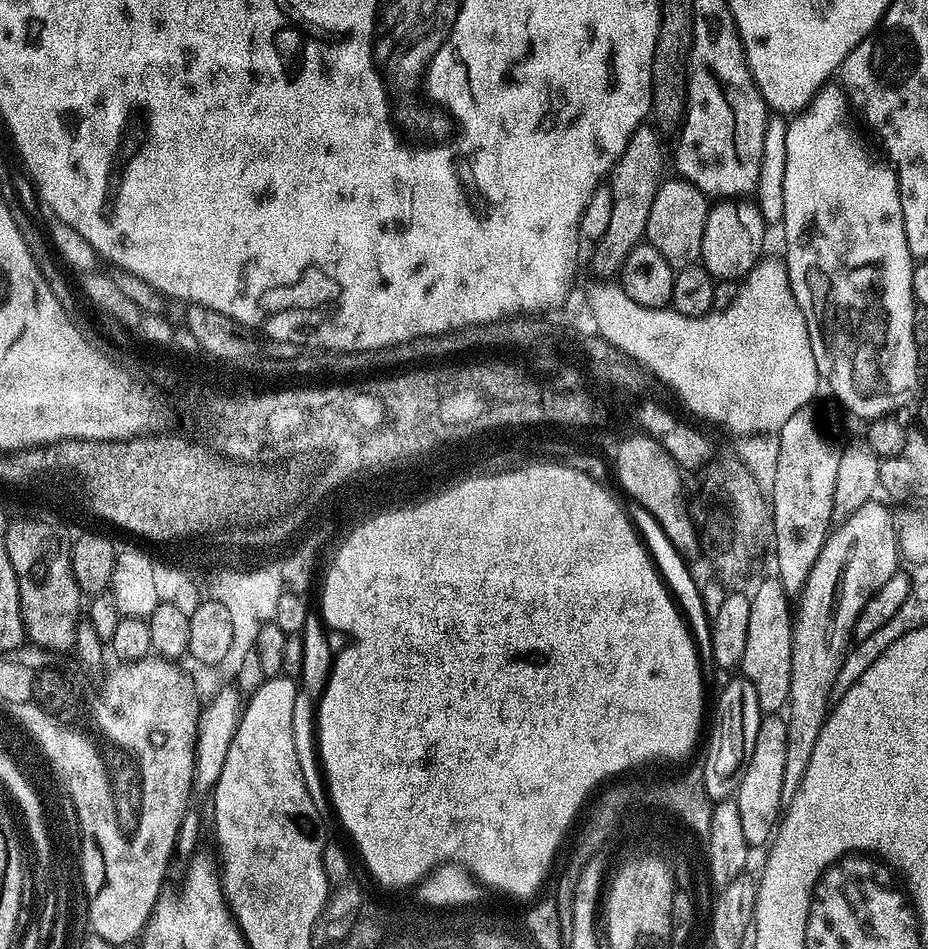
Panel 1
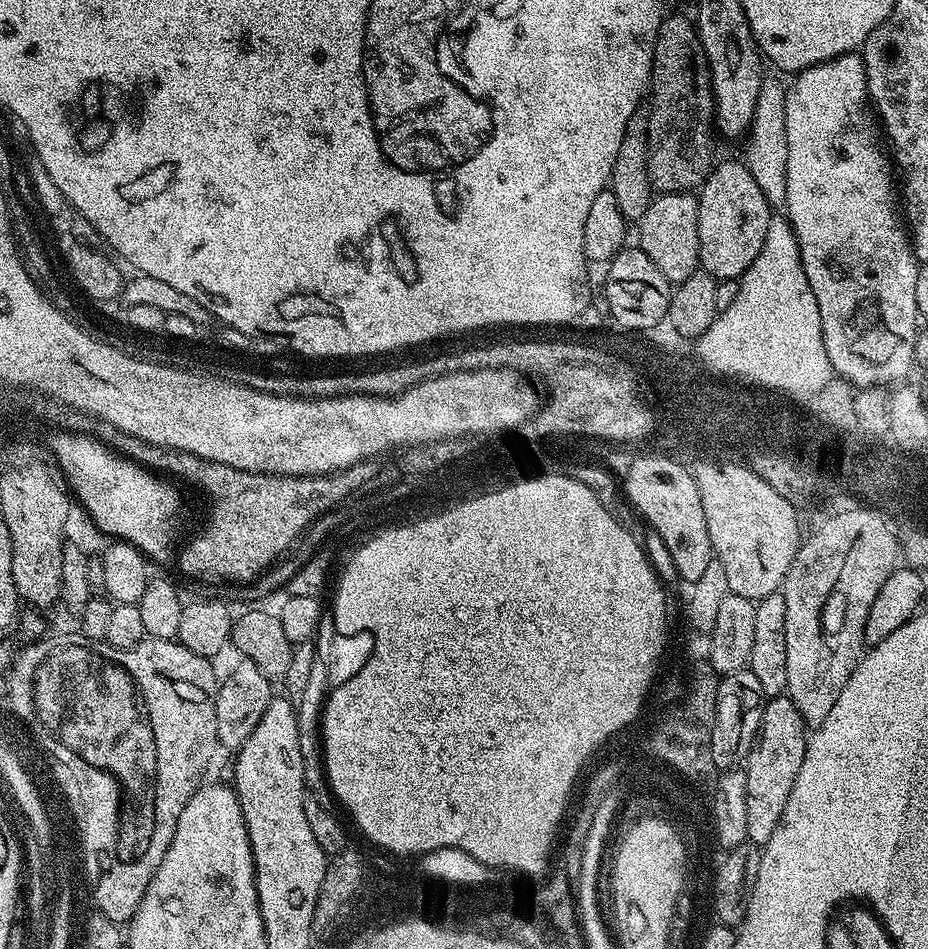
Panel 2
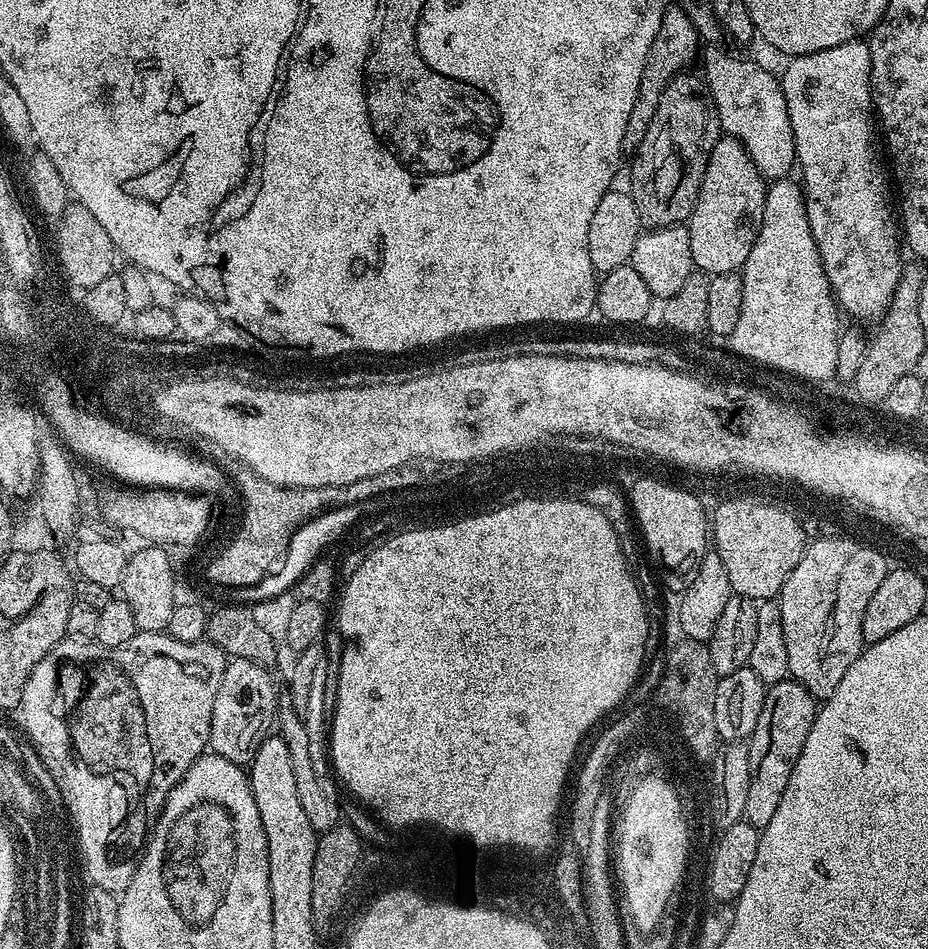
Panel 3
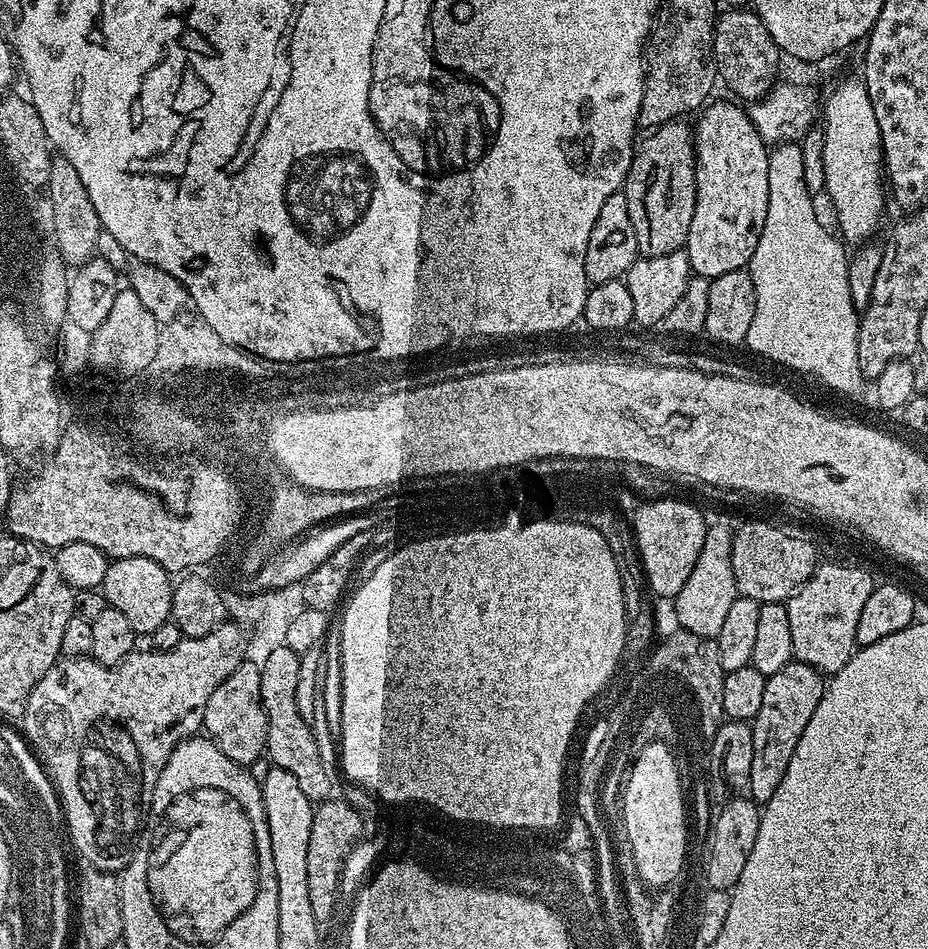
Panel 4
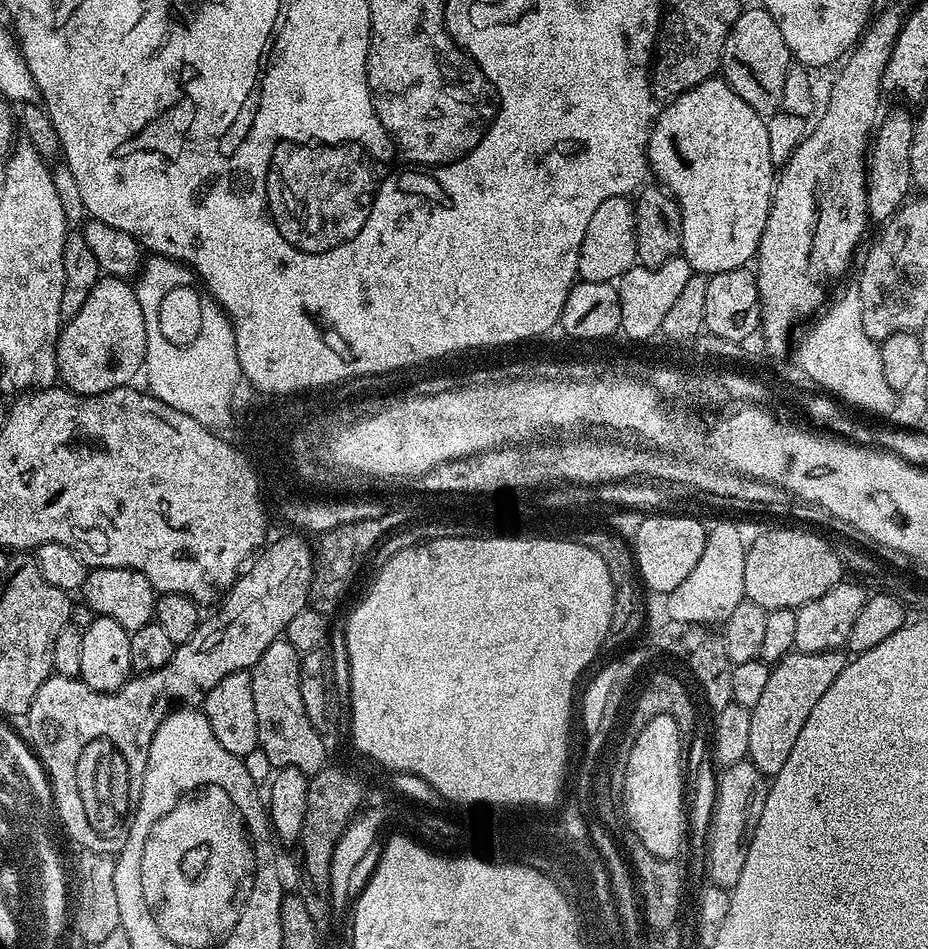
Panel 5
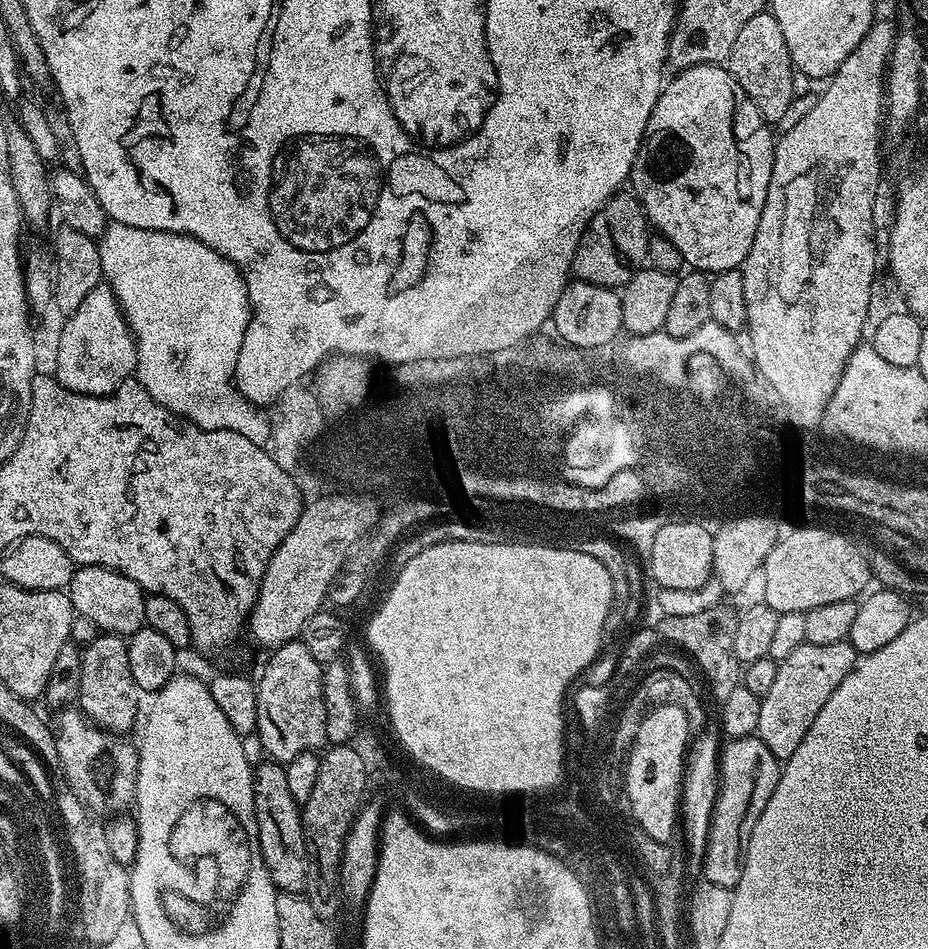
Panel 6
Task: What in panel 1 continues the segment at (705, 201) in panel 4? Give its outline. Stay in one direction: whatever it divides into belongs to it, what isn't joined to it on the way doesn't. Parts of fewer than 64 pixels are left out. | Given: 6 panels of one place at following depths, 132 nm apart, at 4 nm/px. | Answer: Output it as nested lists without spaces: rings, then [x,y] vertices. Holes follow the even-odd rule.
[[[724,198],[713,203],[708,210],[706,230],[702,234],[699,263],[712,279],[739,281],[760,259],[764,248],[766,225],[760,207],[748,198]]]

